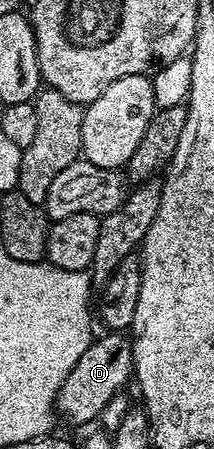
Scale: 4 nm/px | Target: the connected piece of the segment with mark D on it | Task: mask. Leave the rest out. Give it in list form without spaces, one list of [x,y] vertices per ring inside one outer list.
[[[106,331],[103,337],[95,336],[91,340],[90,346],[76,359],[76,365],[70,369],[70,374],[66,377],[66,382],[60,387],[56,409],[59,414],[62,413],[74,425],[86,425],[89,421],[97,422],[104,410],[104,406],[117,393],[123,392],[127,388],[126,380],[131,380],[134,372],[134,346],[131,338],[122,331]]]

